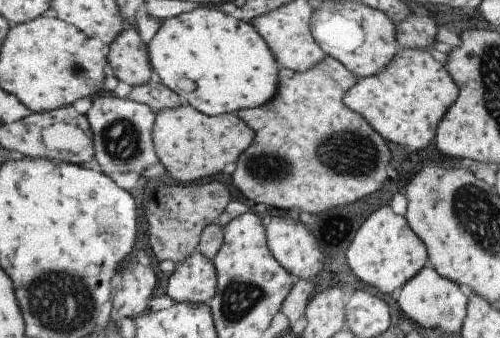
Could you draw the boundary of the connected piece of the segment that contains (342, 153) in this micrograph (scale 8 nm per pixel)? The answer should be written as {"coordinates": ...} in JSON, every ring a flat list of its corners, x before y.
{"coordinates":[[326,55,305,72,280,67,278,69,277,90,272,101,264,107,236,112,254,131,254,141,234,162,236,167,231,175,234,187,254,203,264,203,282,211,296,211,301,217,334,207,341,209,340,205,354,203,378,191,382,187,382,181,386,179,390,151,388,147,384,147,384,139,376,135,360,115,343,104,344,94,357,82,357,77,339,61]]}

